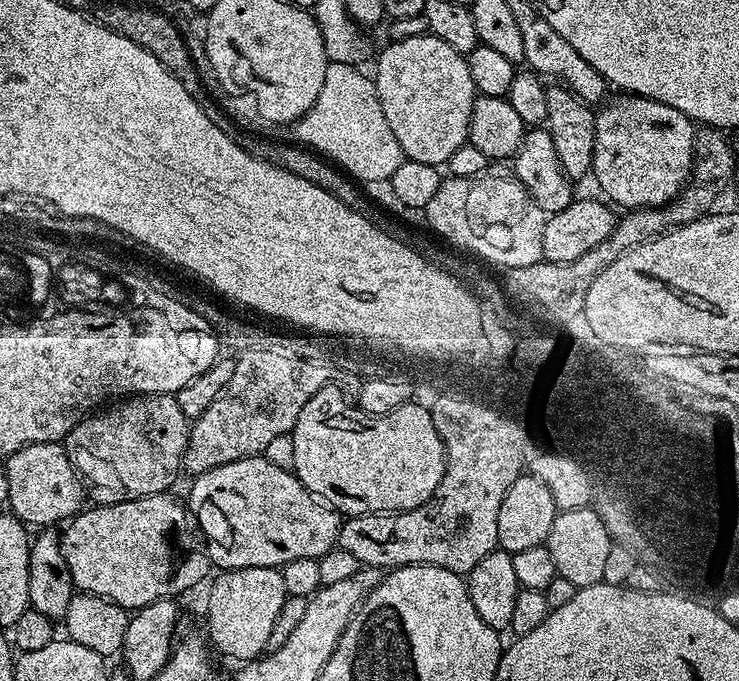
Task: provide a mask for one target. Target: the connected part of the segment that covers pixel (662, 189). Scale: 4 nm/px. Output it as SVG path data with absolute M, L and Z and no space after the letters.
M616 94L610 100L596 112L596 145L591 175L596 176L597 186L620 210L662 208L671 204L692 178L692 165L696 162L697 125L689 116L682 114L682 110L674 110L674 106L666 106L645 96Z

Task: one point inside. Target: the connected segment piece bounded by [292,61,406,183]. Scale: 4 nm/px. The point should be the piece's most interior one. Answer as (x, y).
(347, 125)

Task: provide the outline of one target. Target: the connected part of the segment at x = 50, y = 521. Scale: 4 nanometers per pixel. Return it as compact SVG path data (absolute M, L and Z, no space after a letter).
M40 442L26 446L3 461L2 471L6 474L6 482L8 483L7 507L12 515L17 516L25 526L33 526L32 524L40 524L36 526L56 526L59 520L67 522L85 507L85 485L78 479L78 473L72 467L68 451L64 448L63 443Z

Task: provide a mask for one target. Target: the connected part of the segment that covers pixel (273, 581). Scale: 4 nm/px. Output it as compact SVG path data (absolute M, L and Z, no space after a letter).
M230 568L219 573L216 581L211 581L212 589L208 592L208 636L211 647L232 660L247 662L265 655L270 642L270 630L274 630L274 618L282 610L288 599L286 586L282 586L282 574L278 568Z

